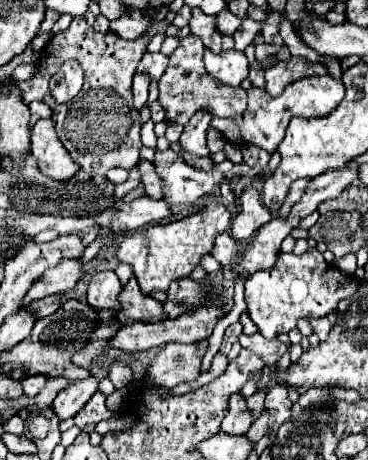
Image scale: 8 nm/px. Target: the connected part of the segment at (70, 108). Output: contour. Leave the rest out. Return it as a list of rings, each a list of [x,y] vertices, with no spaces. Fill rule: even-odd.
[[[75,18],[71,28],[55,34],[45,46],[45,52],[51,52],[51,66],[37,64],[37,72],[29,80],[17,84],[25,104],[41,100],[51,108],[51,120],[57,124],[57,134],[61,140],[67,140],[63,146],[85,172],[105,176],[105,172],[111,168],[131,170],[139,162],[139,150],[143,146],[139,140],[141,118],[139,110],[133,106],[131,80],[139,60],[147,52],[151,36],[163,32],[165,28],[167,22],[153,22],[137,40],[123,40],[115,32],[99,34],[83,18]],[[65,60],[79,62],[84,70],[84,84],[79,96],[75,96],[71,102],[55,104],[49,94],[49,80]]]

